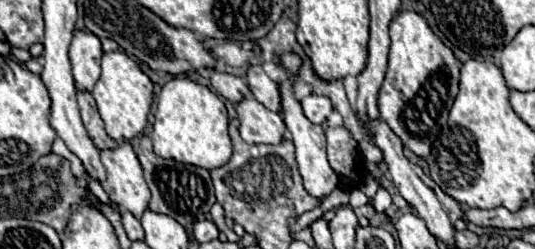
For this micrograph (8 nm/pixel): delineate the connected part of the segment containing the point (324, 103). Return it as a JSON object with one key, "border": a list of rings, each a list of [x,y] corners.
{"border":[[[308,95],[308,97],[304,97],[304,99],[300,101],[300,105],[302,105],[304,115],[306,115],[312,123],[316,123],[316,125],[320,125],[320,123],[332,113],[332,103],[330,103],[328,97]]]}

